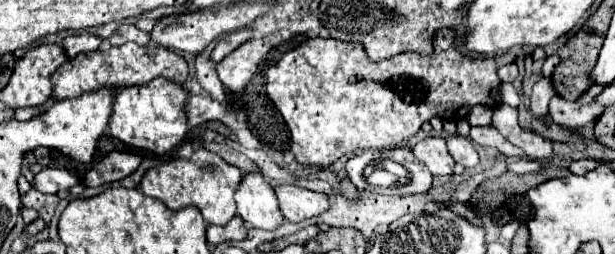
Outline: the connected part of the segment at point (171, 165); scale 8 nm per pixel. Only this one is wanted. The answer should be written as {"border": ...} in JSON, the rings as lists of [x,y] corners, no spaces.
{"border":[[[201,148],[201,150],[193,152],[193,156],[189,160],[179,157],[168,160],[161,166],[149,168],[145,172],[139,188],[145,196],[161,200],[171,210],[179,210],[185,206],[197,206],[209,224],[223,226],[237,214],[233,194],[235,194],[239,182],[241,182],[239,168],[227,164],[217,154],[211,154],[209,150]]]}

